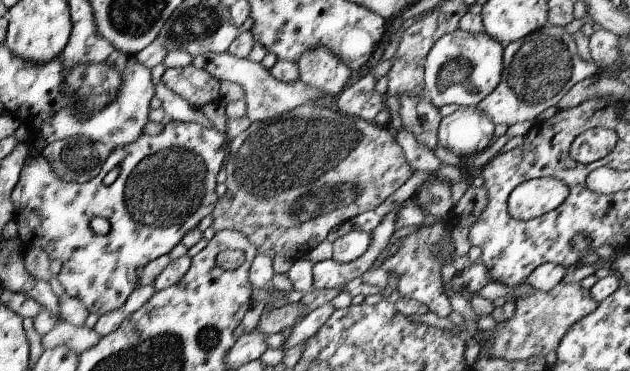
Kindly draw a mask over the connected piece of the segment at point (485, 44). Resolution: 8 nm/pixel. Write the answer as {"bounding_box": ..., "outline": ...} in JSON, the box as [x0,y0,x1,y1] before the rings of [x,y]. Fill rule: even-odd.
{"bounding_box":[424,30,504,108],"outline":[[[456,30],[442,36],[434,42],[424,62],[424,94],[426,100],[436,108],[444,104],[458,106],[476,106],[484,96],[494,92],[500,84],[504,68],[504,48],[498,40],[492,40],[488,34],[470,34]]]}

